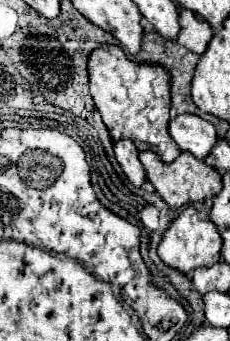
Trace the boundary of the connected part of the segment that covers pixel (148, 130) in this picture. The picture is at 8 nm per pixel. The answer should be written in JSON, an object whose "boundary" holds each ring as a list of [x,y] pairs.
{"boundary":[[[105,45],[91,53],[91,95],[97,111],[107,125],[111,139],[131,139],[139,151],[153,151],[163,163],[171,163],[179,157],[179,147],[169,135],[169,103],[167,73],[165,69],[151,69],[151,65],[137,65],[129,61],[121,47]]]}

